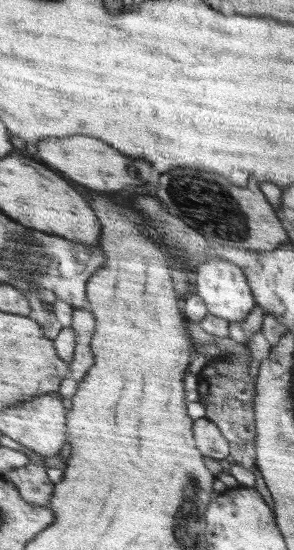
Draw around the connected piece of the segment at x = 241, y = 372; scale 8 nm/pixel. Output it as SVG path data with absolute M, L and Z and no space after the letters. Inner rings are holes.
M232 353L232 359L226 363L218 363L218 360L205 364L197 374L199 401L206 408L205 417L215 423L221 434L229 441L229 455L234 457L236 464L255 470L255 417L254 396L255 383L249 371L252 357L246 354Z

